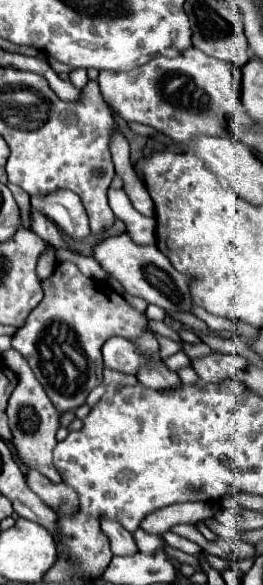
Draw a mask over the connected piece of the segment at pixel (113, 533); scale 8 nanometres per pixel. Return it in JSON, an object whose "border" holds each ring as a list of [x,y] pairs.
{"border":[[[104,517],[100,519],[100,525],[102,525],[102,531],[110,539],[114,555],[134,555],[134,553],[138,553],[138,547],[136,547],[132,533],[118,527],[118,523],[114,523],[114,521],[106,521]]]}

